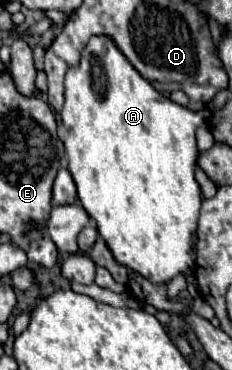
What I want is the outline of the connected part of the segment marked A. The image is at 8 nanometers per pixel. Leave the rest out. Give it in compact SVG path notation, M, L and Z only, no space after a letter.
M93 35L81 51L79 65L65 75L65 105L61 109L63 125L69 131L65 155L79 201L89 217L97 221L99 235L113 249L113 257L153 283L167 283L179 273L191 275L195 267L195 235L201 209L201 189L195 181L199 157L195 131L207 123L205 113L209 111L191 111L163 97L107 35Z

